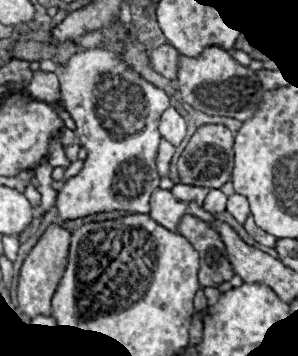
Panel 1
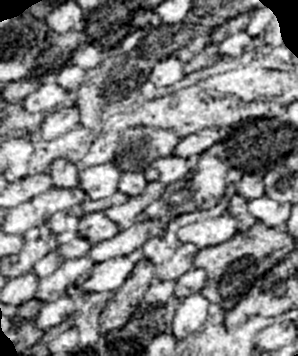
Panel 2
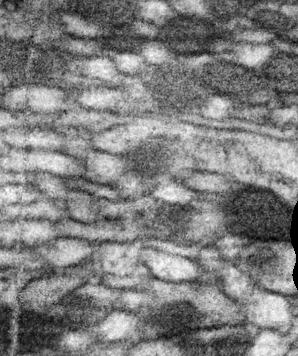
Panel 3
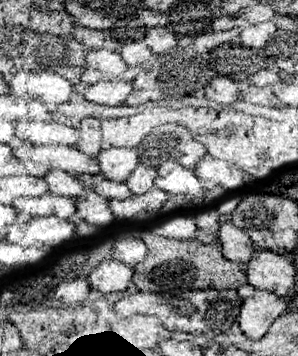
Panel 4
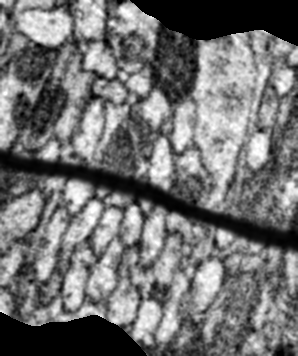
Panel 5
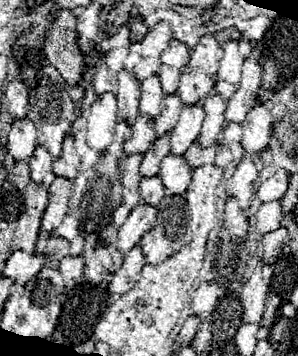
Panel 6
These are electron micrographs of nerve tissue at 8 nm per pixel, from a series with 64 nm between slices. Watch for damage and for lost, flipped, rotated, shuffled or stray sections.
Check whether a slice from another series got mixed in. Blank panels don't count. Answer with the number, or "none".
1

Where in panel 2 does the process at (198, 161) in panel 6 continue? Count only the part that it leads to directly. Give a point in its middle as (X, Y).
(65, 174)

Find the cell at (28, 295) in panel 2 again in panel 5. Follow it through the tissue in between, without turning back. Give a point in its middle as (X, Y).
(73, 281)

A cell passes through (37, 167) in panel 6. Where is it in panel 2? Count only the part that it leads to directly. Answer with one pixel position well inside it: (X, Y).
(191, 282)

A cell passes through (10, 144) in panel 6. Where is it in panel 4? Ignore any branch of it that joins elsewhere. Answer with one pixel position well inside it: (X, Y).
(111, 276)

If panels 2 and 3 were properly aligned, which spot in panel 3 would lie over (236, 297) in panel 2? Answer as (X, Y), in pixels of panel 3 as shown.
(156, 335)

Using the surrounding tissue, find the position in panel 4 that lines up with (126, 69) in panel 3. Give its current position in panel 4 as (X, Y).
(128, 61)

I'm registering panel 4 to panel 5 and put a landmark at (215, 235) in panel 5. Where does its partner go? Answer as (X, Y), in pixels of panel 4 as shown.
(101, 103)

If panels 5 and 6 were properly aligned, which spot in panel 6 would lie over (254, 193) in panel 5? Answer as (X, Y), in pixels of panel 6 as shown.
(228, 257)

